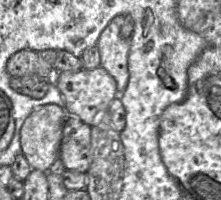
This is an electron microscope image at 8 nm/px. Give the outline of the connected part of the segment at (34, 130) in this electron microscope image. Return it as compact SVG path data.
M56 104L35 108L20 131L22 153L32 169L49 171L59 157L66 109Z

